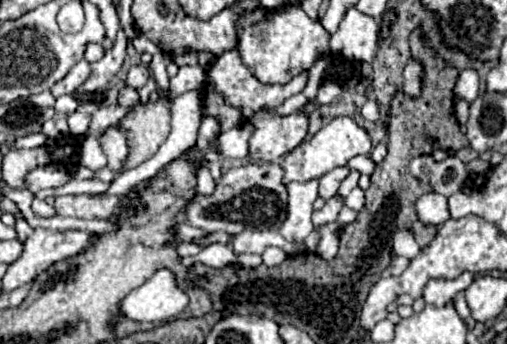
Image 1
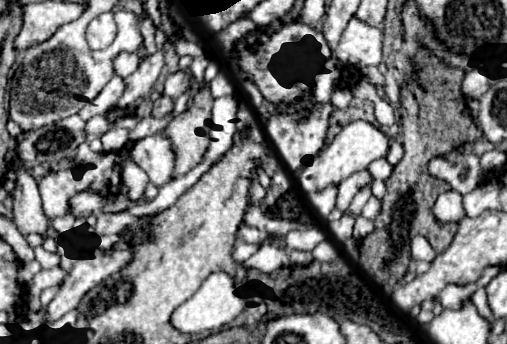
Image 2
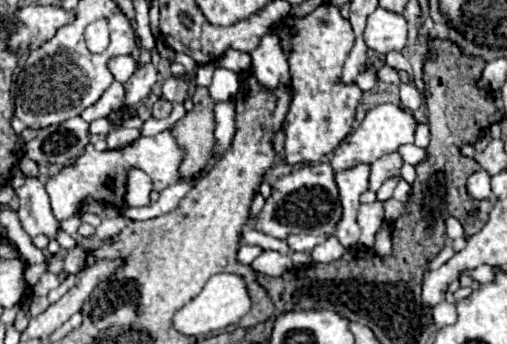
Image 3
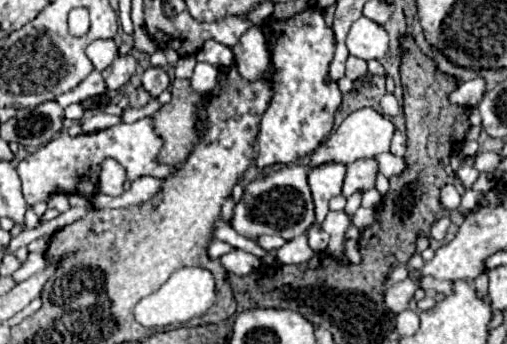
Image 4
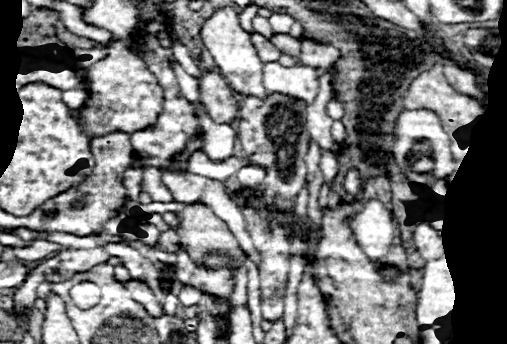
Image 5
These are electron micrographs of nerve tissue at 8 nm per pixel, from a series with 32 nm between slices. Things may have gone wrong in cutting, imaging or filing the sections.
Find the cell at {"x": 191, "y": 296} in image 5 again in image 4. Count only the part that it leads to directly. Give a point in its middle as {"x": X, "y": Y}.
{"x": 99, "y": 122}

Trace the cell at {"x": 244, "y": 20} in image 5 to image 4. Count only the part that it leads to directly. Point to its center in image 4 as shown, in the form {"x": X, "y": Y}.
{"x": 389, "y": 165}

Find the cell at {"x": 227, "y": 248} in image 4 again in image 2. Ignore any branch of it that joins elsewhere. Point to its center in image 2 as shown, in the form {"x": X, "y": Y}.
{"x": 243, "y": 251}

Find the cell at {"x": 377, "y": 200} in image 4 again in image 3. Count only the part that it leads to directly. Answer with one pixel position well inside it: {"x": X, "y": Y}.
{"x": 402, "y": 192}

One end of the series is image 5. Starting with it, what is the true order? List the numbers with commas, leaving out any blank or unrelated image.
5, 1, 2, 3, 4

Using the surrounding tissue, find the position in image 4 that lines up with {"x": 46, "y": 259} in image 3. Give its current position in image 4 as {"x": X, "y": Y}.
{"x": 13, "y": 240}

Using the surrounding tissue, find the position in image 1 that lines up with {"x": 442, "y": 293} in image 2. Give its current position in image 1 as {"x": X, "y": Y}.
{"x": 423, "y": 288}

